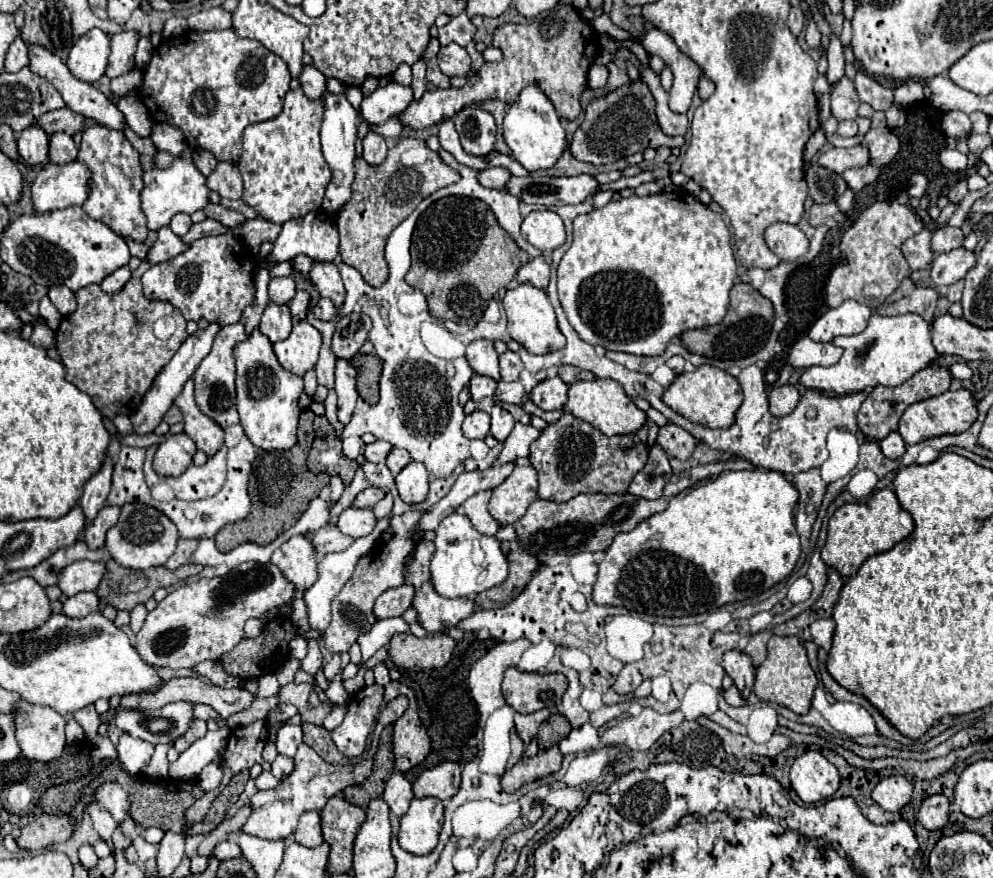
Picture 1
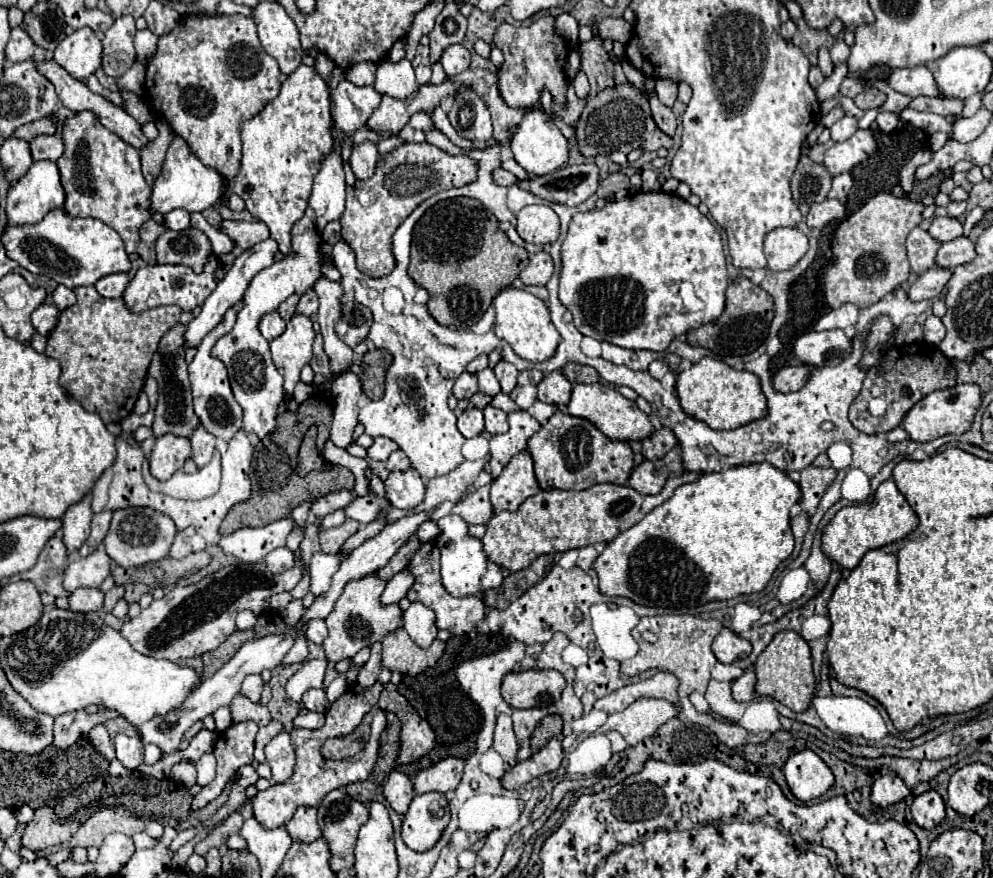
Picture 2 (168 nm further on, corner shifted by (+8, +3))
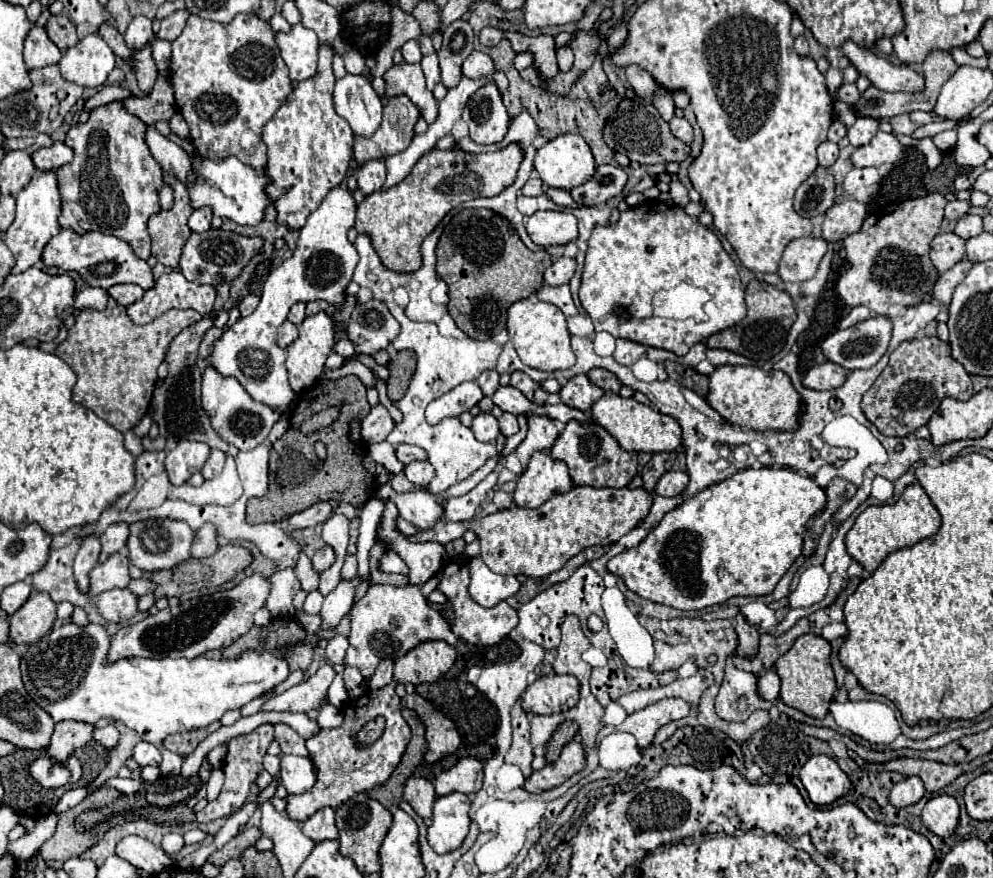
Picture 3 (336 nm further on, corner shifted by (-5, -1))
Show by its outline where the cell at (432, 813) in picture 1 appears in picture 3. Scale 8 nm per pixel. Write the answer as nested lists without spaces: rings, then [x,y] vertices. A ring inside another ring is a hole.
[[[461,792],[437,798],[427,830],[427,840],[437,854],[453,852],[463,844],[471,824],[469,806],[471,800]]]

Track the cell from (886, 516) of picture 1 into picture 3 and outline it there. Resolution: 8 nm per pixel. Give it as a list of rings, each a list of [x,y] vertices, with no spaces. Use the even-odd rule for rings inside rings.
[[[911,484],[907,490],[901,494],[901,498],[893,504],[881,504],[881,506],[869,506],[865,508],[853,528],[847,532],[847,552],[867,570],[875,572],[877,566],[895,550],[909,548],[933,534],[937,534],[941,526],[941,514],[921,488],[921,484]]]

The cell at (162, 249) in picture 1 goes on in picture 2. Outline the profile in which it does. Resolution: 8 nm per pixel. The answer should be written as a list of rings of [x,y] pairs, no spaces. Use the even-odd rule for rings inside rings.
[[[188,228],[184,234],[166,230],[156,240],[156,262],[186,264],[192,266],[194,272],[200,272],[210,250],[210,240],[196,228]]]

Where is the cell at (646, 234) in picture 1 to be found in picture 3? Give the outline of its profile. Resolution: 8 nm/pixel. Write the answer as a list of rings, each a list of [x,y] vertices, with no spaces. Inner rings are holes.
[[[647,200],[639,208],[621,212],[617,224],[593,228],[579,300],[591,316],[595,332],[605,330],[615,338],[633,340],[685,356],[693,344],[731,328],[745,318],[747,308],[743,296],[745,292],[737,268],[721,246],[717,234],[707,226],[701,226],[695,216],[687,216],[679,206],[667,206],[661,200]]]

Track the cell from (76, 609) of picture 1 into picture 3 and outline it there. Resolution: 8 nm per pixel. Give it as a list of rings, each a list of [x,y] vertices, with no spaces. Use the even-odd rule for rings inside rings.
[[[107,590],[103,594],[99,594],[95,598],[99,614],[107,620],[107,622],[127,622],[131,620],[135,614],[139,614],[137,610],[137,596],[131,590]]]

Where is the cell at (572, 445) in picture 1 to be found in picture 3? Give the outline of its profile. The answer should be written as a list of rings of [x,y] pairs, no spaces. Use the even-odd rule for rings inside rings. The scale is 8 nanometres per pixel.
[[[575,420],[569,422],[559,434],[555,446],[551,448],[551,456],[555,460],[563,460],[569,466],[569,474],[575,486],[593,486],[593,488],[625,488],[631,478],[637,474],[637,454],[623,450],[617,440],[599,424],[581,426]],[[603,458],[609,462],[603,464]]]

